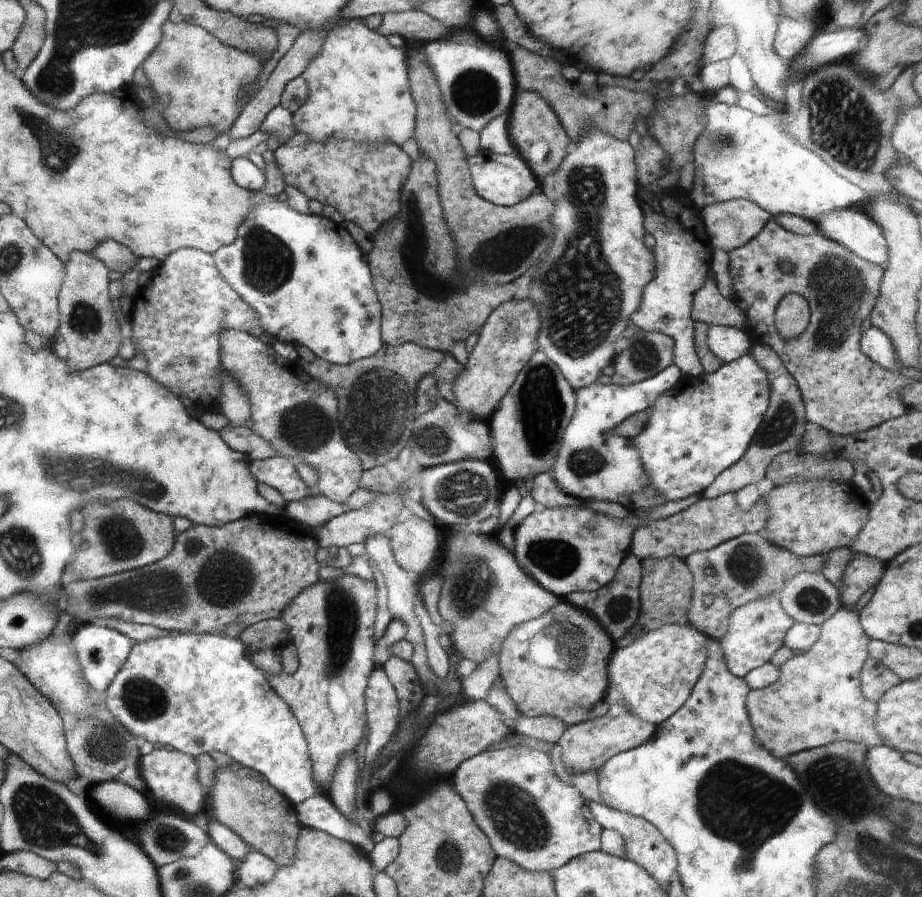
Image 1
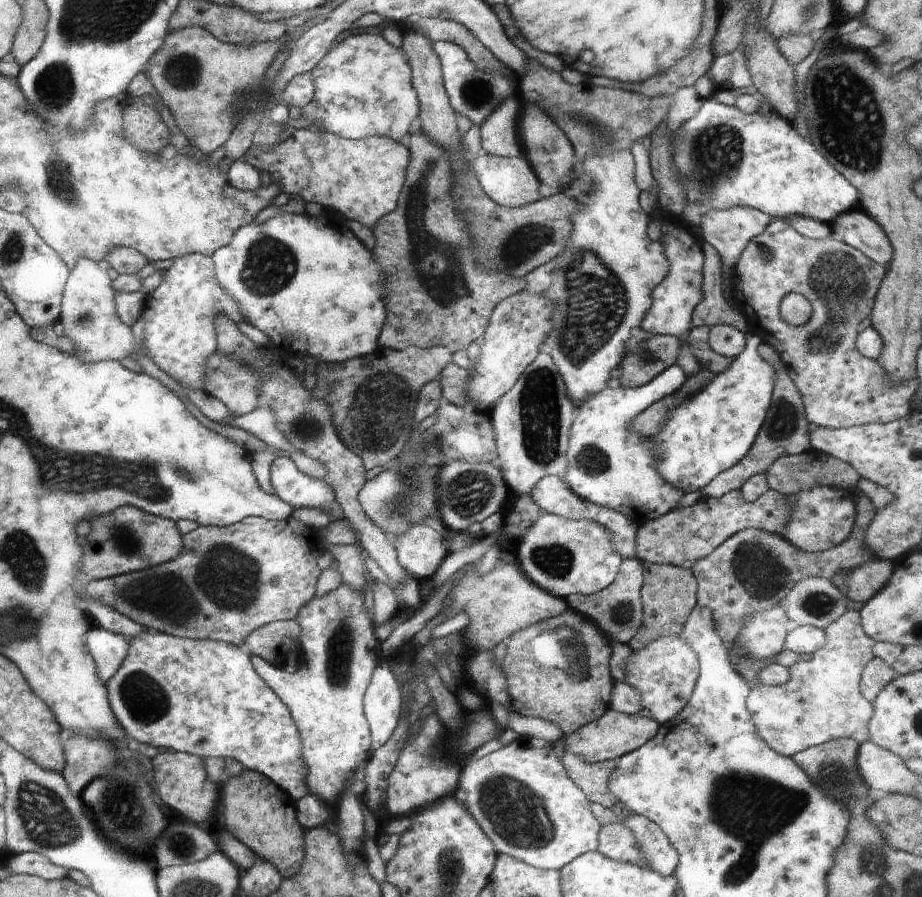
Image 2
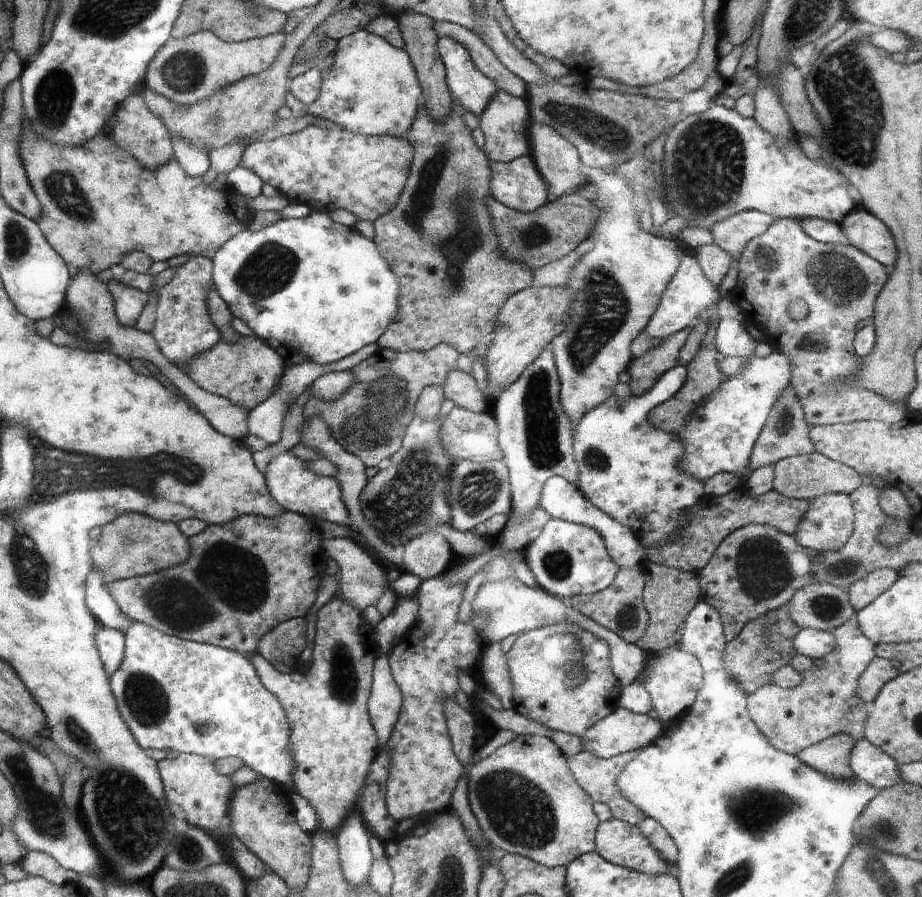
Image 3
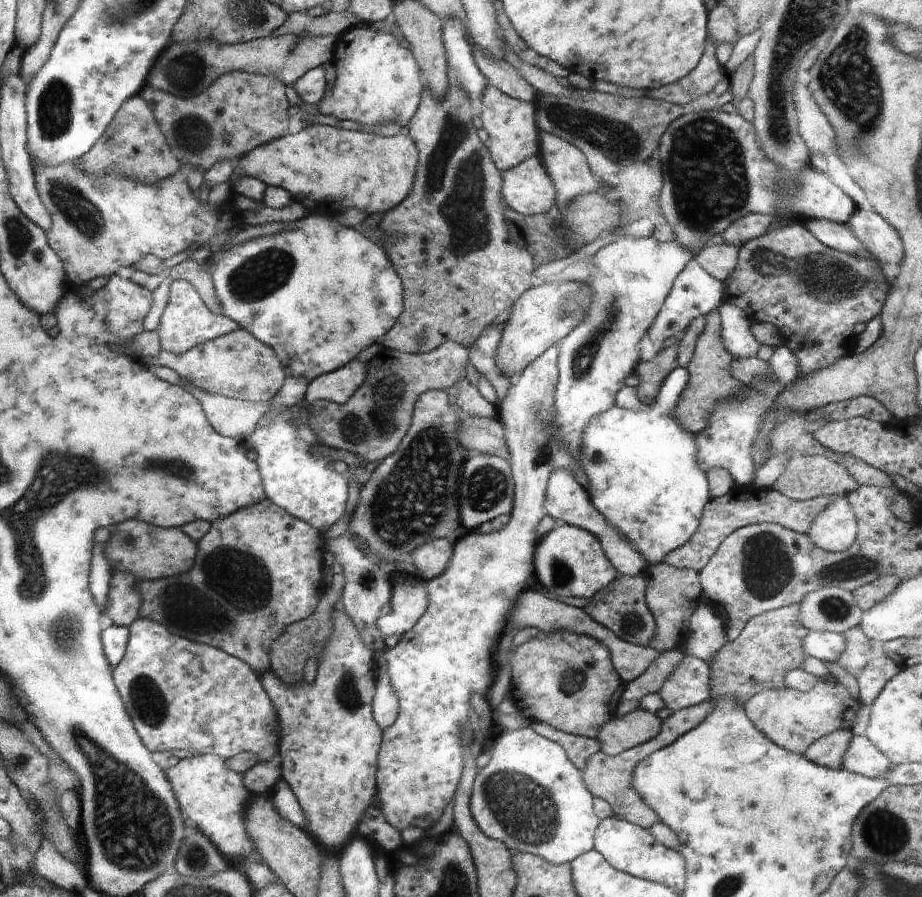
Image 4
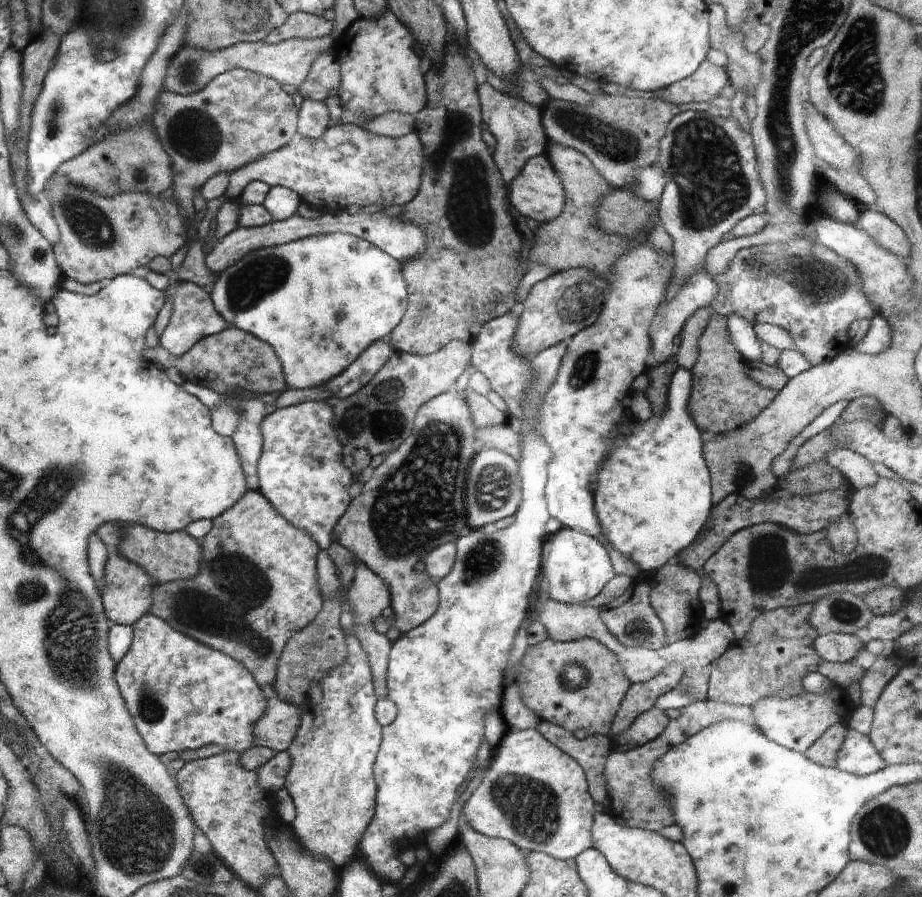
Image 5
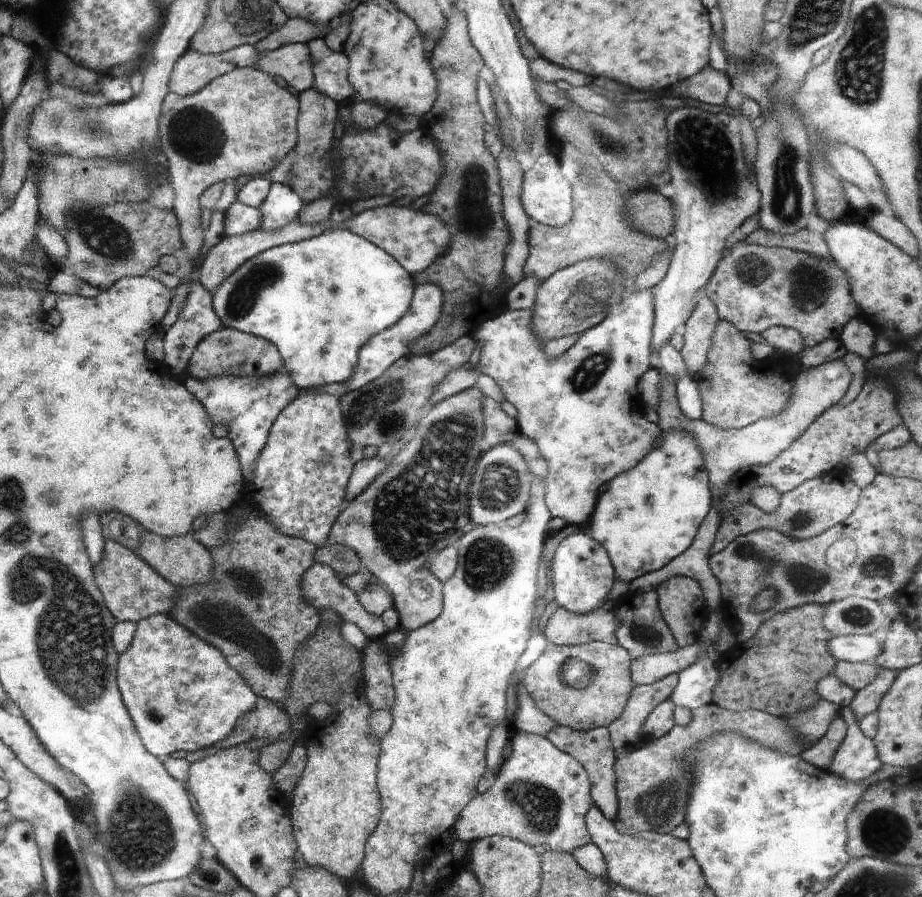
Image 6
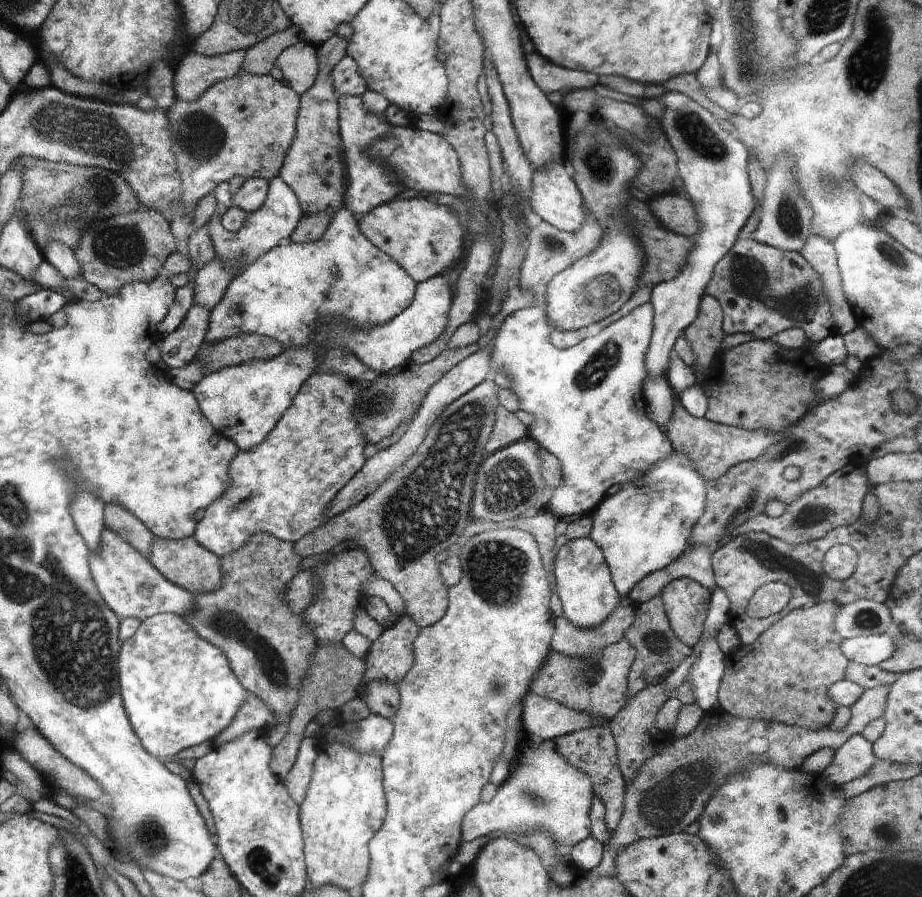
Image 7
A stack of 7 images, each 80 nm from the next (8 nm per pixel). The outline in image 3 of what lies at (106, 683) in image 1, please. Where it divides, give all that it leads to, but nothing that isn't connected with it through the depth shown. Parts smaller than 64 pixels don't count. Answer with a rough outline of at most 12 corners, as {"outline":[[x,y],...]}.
{"outline":[[99,626],[95,641],[108,674],[124,660],[125,632]]}

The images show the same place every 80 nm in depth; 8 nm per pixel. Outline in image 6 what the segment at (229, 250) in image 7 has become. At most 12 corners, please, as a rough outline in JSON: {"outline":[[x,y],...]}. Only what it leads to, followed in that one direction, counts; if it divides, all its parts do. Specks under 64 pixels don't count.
{"outline":[[271,183],[256,230],[284,228],[303,200],[286,183]]}

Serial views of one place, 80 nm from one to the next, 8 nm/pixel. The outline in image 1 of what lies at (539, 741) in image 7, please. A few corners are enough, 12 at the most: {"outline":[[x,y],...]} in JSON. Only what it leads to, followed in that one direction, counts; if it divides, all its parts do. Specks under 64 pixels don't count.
{"outline":[[486,750],[452,782],[497,857],[555,871],[602,828],[551,757]]}

